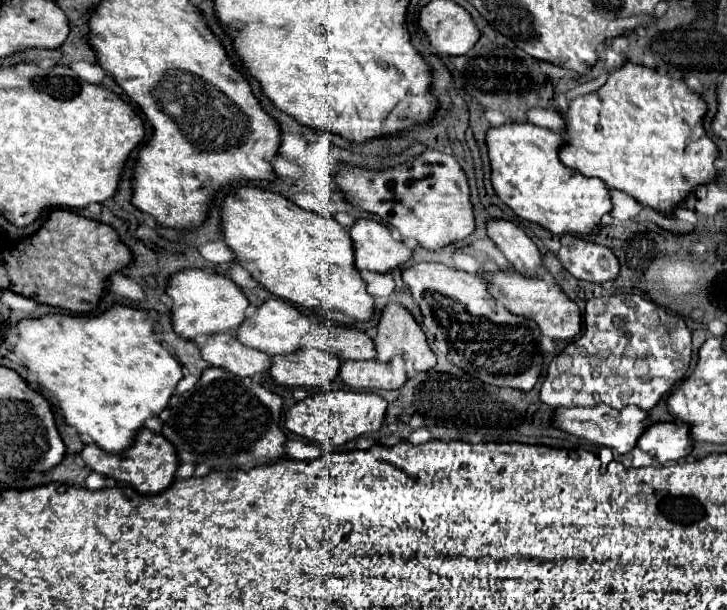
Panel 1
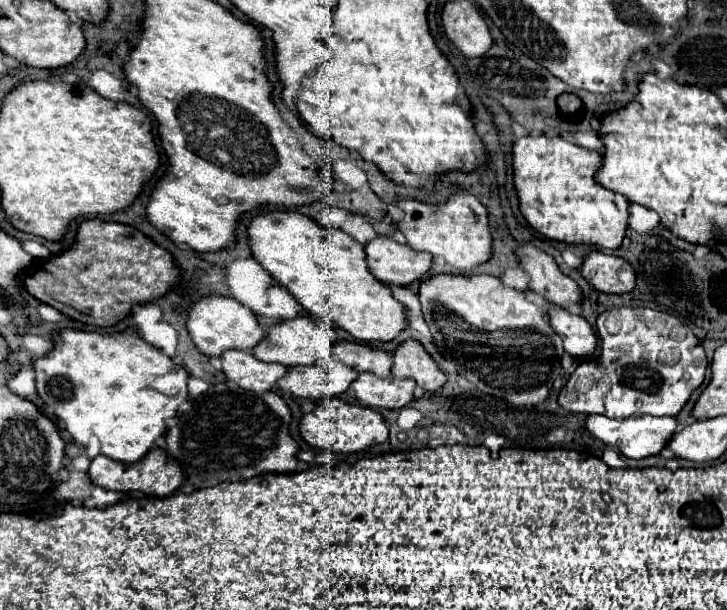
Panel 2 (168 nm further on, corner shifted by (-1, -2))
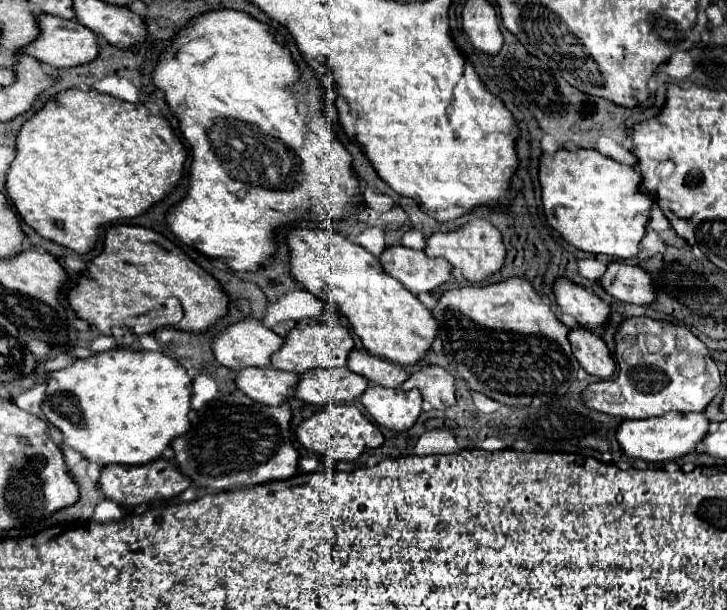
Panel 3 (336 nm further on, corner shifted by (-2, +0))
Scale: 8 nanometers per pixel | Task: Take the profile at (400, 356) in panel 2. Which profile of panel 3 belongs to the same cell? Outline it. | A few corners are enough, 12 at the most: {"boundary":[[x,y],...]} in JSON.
{"boundary":[[423,364],[401,390],[419,390],[435,410],[455,404],[457,380]]}

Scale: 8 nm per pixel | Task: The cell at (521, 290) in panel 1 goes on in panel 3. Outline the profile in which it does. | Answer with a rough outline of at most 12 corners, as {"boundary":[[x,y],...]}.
{"boundary":[[569,332],[575,358],[587,374],[609,380],[615,360],[599,334]]}

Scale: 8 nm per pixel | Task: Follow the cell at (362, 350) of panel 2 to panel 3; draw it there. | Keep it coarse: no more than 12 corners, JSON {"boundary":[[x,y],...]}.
{"boundary":[[351,352],[347,366],[373,384],[401,388],[401,364],[369,352]]}

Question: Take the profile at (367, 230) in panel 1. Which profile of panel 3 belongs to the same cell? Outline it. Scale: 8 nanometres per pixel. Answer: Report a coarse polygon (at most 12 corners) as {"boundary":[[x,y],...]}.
{"boundary":[[405,246],[379,256],[409,292],[435,292],[453,266]]}

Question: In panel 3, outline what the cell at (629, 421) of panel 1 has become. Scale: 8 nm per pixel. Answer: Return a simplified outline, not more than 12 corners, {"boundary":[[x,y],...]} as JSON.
{"boundary":[[705,414],[625,420],[623,452],[647,462],[695,452],[709,432]]}

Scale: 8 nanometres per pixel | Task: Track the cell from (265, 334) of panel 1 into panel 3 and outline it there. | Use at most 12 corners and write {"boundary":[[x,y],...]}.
{"boundary":[[305,324],[271,358],[305,374],[347,366],[355,342],[341,324]]}

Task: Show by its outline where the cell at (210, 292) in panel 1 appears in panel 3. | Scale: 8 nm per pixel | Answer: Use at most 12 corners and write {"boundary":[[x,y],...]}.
{"boundary":[[247,318],[221,330],[213,352],[235,372],[269,368],[285,340]]}

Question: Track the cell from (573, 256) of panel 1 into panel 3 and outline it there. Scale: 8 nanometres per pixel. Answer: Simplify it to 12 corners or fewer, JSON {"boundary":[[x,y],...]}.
{"boundary":[[609,264],[601,286],[635,306],[657,300],[651,276],[639,266]]}

